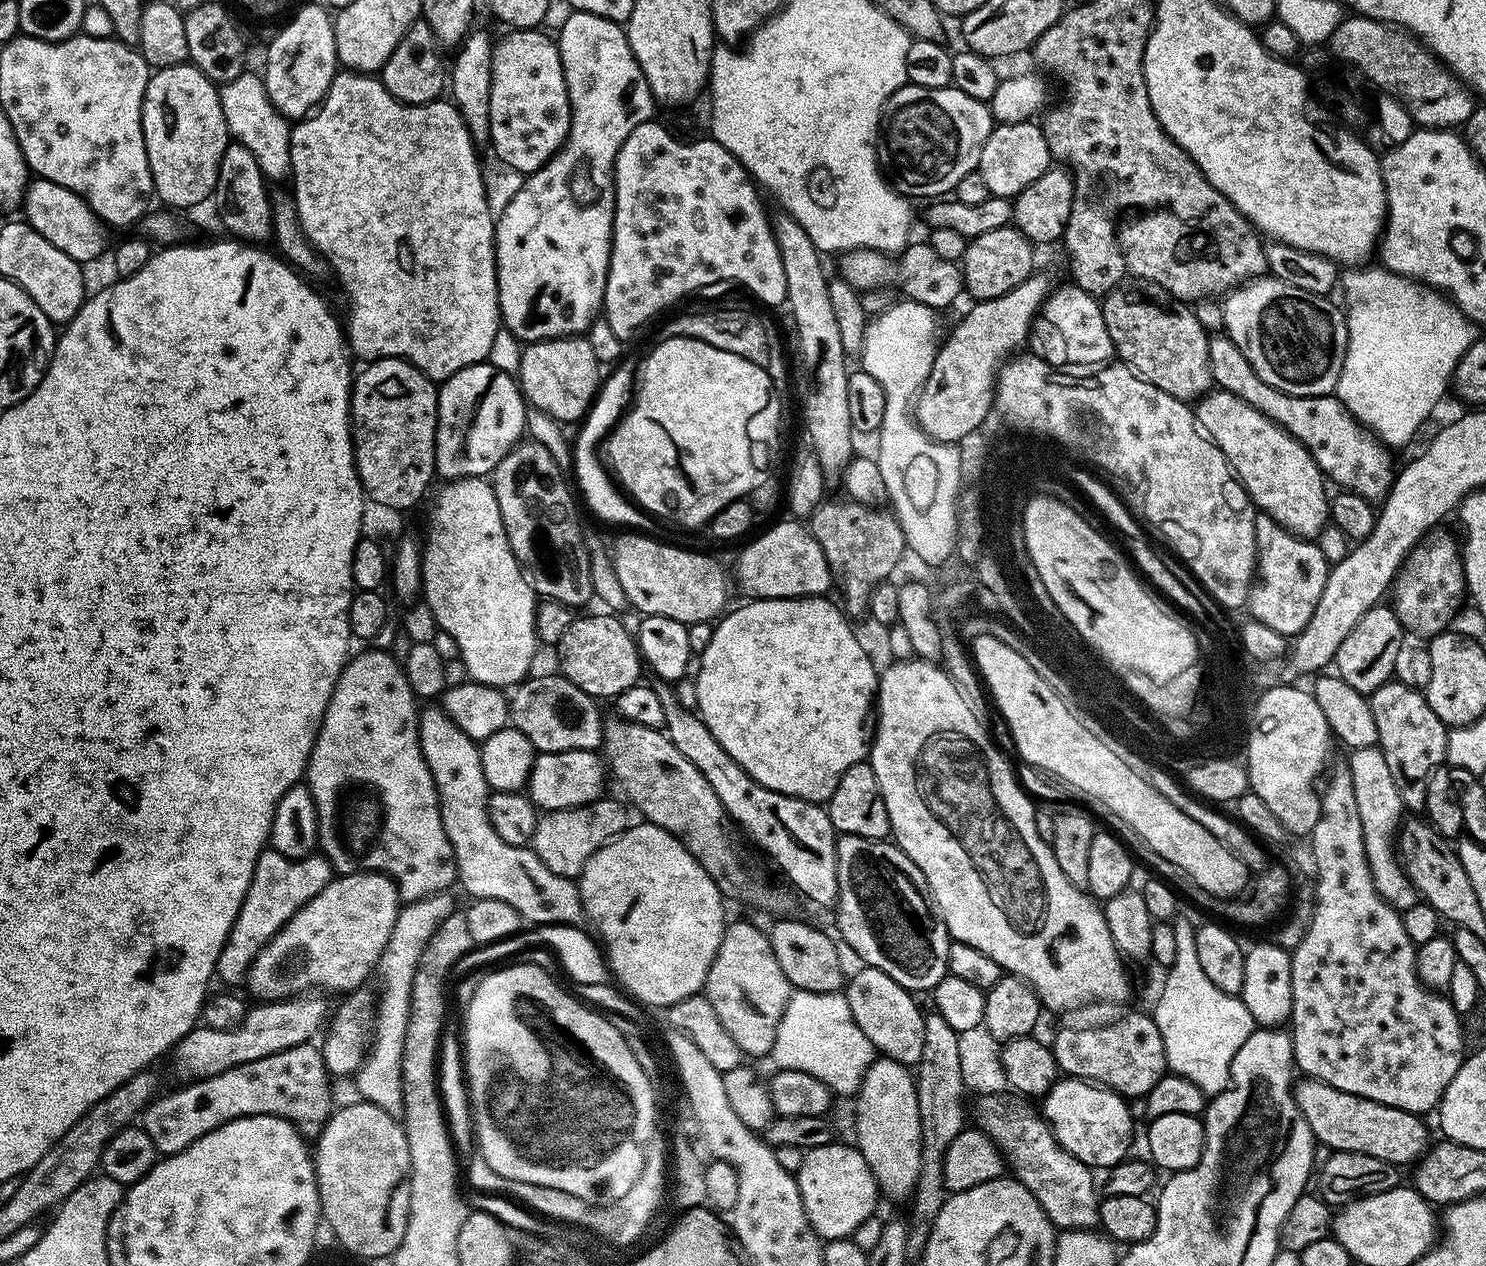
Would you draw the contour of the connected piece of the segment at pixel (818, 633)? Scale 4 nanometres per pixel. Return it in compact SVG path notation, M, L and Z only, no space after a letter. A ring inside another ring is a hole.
M798 596L795 600L757 600L752 598L744 603L748 604L742 605L741 608L734 609L735 607L733 607L713 627L712 637L706 650L699 653L700 669L696 673L694 672L695 679L698 681L696 686L698 715L704 725L714 734L714 738L722 746L722 750L726 750L726 754L730 754L730 758L734 758L734 762L738 762L738 766L742 766L742 770L746 770L746 774L750 774L750 778L754 778L762 786L766 786L778 794L786 794L799 800L809 800L811 804L823 805L834 794L840 776L846 774L846 770L850 770L850 766L865 763L866 757L869 755L868 715L871 712L873 715L874 701L878 696L878 673L871 665L865 651L858 646L853 625L842 611L839 603L831 604L824 596Z

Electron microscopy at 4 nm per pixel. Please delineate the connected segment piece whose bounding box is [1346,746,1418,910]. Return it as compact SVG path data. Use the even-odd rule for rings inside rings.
M1378 746L1354 748L1347 755L1346 767L1354 786L1354 798L1358 801L1358 818L1362 818L1366 858L1372 871L1374 886L1380 897L1393 908L1403 910L1414 906L1418 903L1418 893L1406 873L1400 868L1394 843L1397 839L1397 831L1402 824L1400 815L1404 816L1406 809L1398 794L1398 786L1394 786L1394 777L1386 767L1386 758Z

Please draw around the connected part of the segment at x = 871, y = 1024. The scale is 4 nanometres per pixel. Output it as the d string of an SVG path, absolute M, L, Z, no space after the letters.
M860 966L856 973L851 973L846 984L846 995L850 1014L854 1014L854 1022L870 1038L873 1049L880 1056L889 1056L900 1064L919 1065L922 1058L922 1042L924 1041L924 1017L916 1005L917 997L907 988L898 986L890 974L882 974L882 970Z

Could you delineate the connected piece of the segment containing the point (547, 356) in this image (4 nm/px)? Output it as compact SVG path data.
M583 335L559 336L557 340L533 340L520 353L518 383L531 407L550 414L561 422L583 421L592 407L602 383L602 365L594 358L594 349Z

